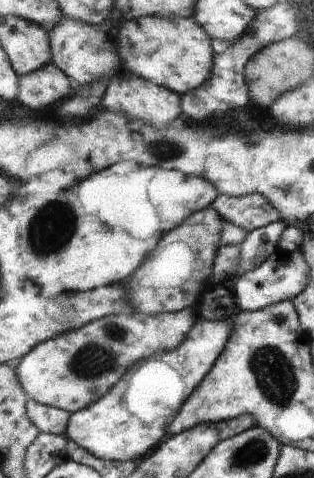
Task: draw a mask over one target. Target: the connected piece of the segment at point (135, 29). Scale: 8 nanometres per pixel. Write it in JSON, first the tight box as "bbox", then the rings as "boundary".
{"bbox":[118,17,214,94],"boundary":[[[138,17],[118,28],[118,56],[122,67],[157,86],[163,86],[175,94],[197,90],[211,78],[214,72],[213,40],[191,18]]]}

